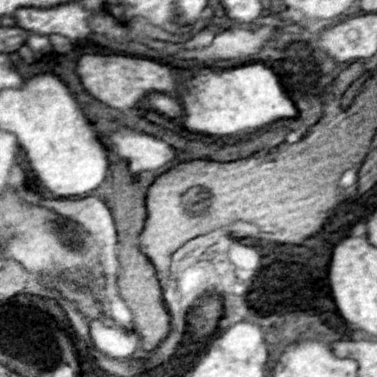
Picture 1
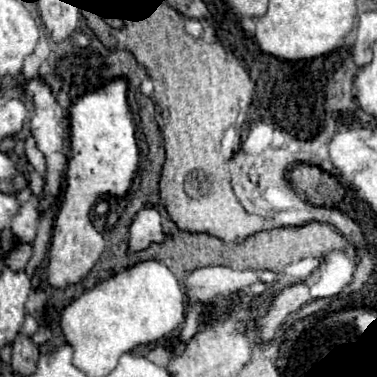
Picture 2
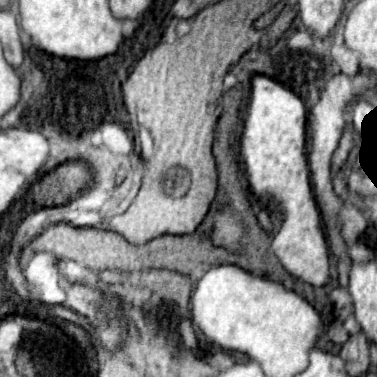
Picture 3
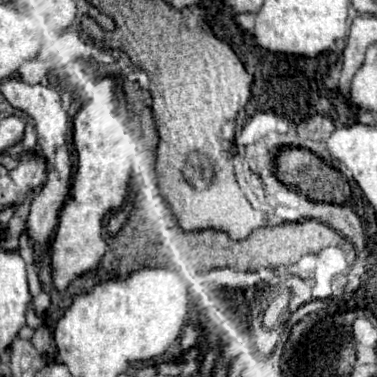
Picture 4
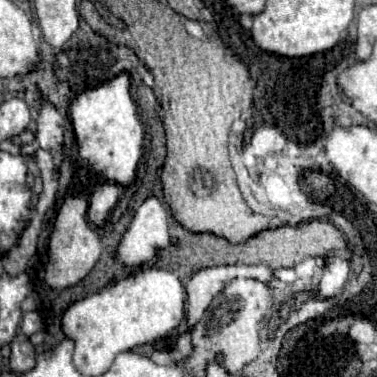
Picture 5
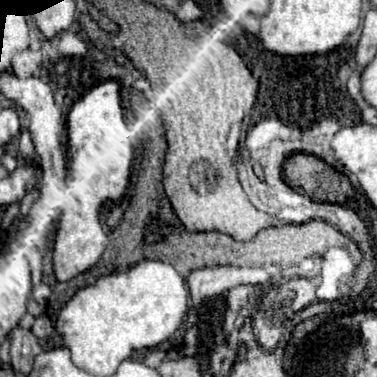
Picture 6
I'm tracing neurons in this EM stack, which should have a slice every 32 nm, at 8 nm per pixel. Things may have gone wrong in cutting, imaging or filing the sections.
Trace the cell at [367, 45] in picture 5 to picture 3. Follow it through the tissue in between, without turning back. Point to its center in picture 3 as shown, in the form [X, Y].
[2, 25]

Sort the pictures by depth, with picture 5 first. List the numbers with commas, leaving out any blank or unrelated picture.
5, 1, 2, 3, 6, 4

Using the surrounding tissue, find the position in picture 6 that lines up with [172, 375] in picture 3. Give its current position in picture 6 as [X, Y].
[208, 371]

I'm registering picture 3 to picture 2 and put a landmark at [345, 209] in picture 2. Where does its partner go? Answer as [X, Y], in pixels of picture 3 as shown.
[32, 208]

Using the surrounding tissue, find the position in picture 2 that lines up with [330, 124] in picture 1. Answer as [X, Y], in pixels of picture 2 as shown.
[137, 40]

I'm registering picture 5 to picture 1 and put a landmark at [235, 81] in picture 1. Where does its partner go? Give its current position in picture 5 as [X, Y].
[86, 132]

